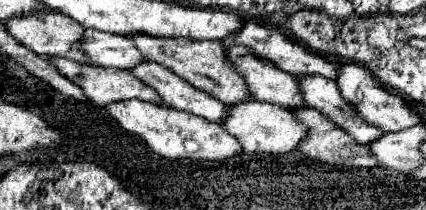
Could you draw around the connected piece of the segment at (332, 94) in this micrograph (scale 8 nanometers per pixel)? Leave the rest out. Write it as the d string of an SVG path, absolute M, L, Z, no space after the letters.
M306 75L298 77L298 85L308 107L314 107L320 113L328 115L358 143L370 145L374 143L374 139L380 139L384 135L382 129L366 123L358 115L358 111L354 111L354 107L350 107L346 99L342 99L342 93L338 91L338 85L332 79L326 79L322 75Z

